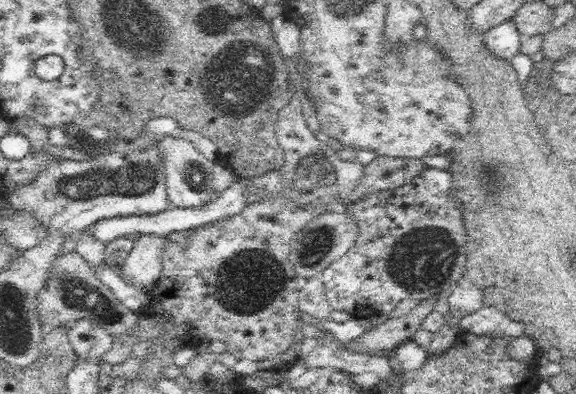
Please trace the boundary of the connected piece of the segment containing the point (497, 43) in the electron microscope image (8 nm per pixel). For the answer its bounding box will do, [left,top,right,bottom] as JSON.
[484,19,520,60]

